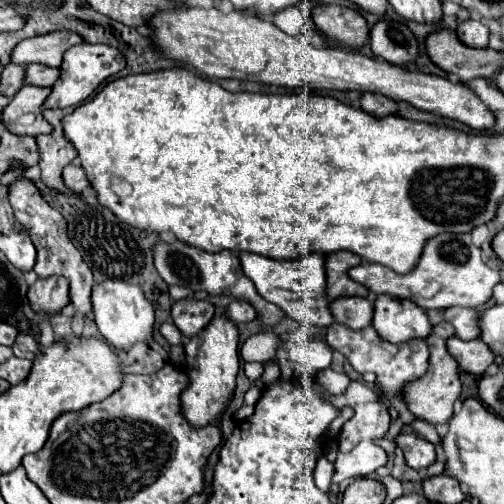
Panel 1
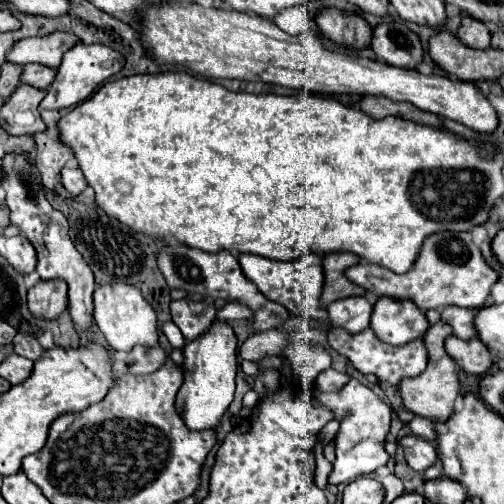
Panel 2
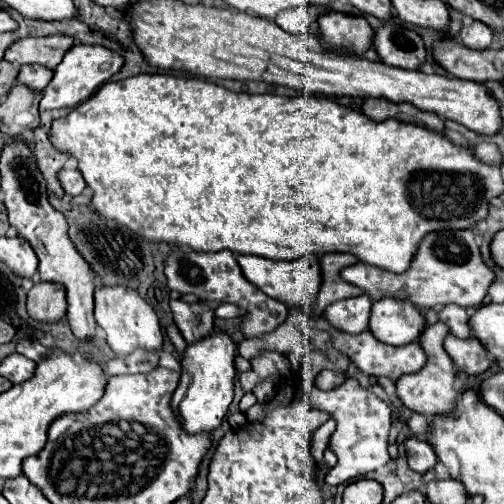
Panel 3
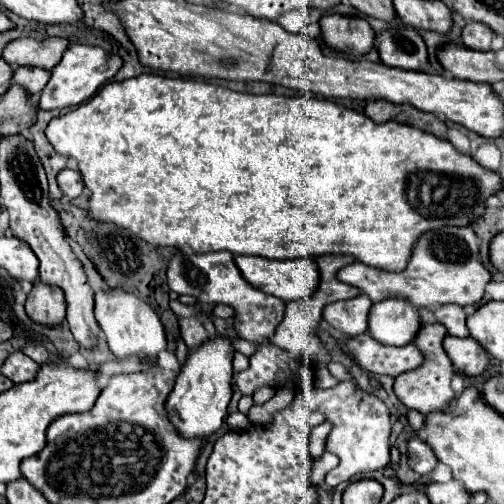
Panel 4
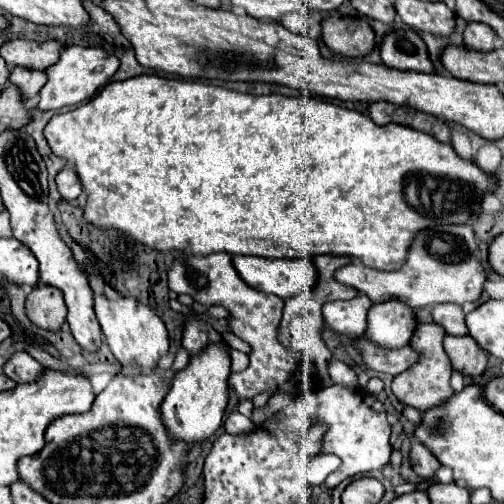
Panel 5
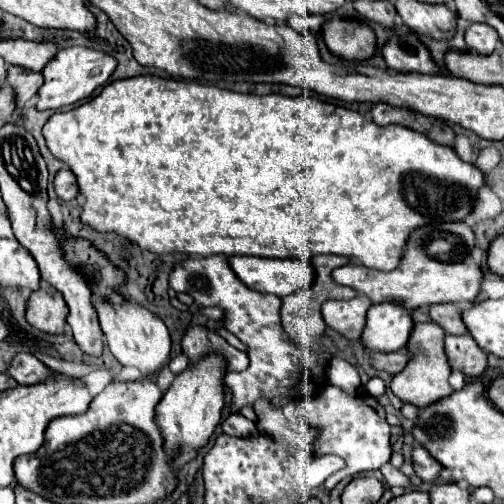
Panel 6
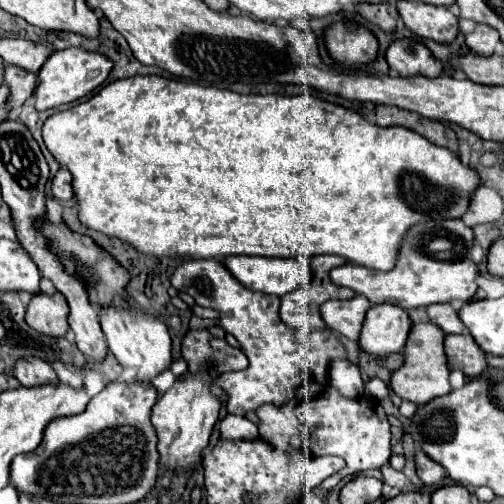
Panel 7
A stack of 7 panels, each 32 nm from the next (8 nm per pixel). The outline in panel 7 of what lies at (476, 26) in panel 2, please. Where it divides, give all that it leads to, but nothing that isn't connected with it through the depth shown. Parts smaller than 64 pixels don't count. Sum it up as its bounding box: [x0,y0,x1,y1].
[466,24,500,56]

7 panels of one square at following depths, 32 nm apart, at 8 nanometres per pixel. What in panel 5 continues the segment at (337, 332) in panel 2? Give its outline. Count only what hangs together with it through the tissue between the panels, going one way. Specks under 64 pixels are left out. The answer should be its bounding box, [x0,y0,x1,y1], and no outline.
[358,336,418,376]

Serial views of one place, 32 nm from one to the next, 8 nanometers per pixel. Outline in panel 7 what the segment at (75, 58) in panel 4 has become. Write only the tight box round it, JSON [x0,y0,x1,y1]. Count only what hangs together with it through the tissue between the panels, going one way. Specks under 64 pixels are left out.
[34,48,112,110]

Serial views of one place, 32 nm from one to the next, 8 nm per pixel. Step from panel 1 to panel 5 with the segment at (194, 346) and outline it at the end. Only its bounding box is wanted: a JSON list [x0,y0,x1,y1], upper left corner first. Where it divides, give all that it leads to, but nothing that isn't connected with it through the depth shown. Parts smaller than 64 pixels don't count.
[160,346,228,446]

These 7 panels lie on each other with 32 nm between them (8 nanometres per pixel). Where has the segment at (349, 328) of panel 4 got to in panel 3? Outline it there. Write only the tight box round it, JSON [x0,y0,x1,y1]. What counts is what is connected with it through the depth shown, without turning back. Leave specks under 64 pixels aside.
[324,294,372,334]

